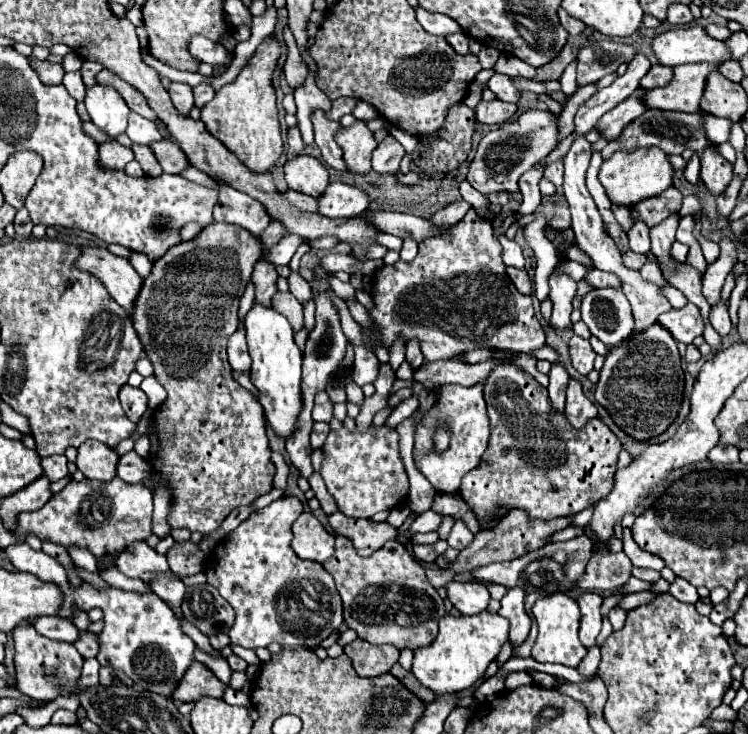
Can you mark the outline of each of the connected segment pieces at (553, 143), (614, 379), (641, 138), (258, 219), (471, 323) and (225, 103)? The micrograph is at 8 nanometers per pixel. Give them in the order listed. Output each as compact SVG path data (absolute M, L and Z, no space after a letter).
M528 109L518 119L502 123L498 129L492 129L482 137L466 179L482 195L494 191L518 191L518 179L528 169L532 169L534 163L538 163L558 147L558 135L558 117L552 111Z
M658 323L636 333L624 343L608 349L600 381L596 383L596 401L606 407L616 425L638 441L652 439L666 431L676 417L684 391L684 371L674 337Z
M648 109L644 115L640 115L638 119L634 119L634 123L628 123L618 139L612 139L606 145L604 159L608 159L612 155L612 151L634 151L634 147L652 147L652 145L664 149L668 155L680 155L684 149L692 149L696 153L702 153L708 143L710 141L704 135L704 129L702 129L698 113L688 115L688 113L650 111Z
M220 187L220 199L214 207L214 221L238 225L250 231L254 237L260 237L262 231L270 225L270 215L250 195L236 191L232 187Z
M470 209L460 223L456 223L450 233L432 237L420 243L420 251L414 261L396 261L394 265L384 265L376 273L376 307L372 309L372 319L380 329L380 339L386 347L398 337L398 333L408 341L410 337L420 339L422 353L428 361L450 359L456 353L466 353L478 347L508 349L514 353L532 353L544 347L544 329L538 323L532 297L520 295L510 277L506 275L506 265L502 261L502 245L494 237L492 223L478 219L478 213Z
M266 39L250 63L240 71L236 81L224 85L216 91L216 97L202 107L202 123L206 131L214 135L222 145L232 151L252 173L264 175L268 173L280 159L284 147L280 137L276 95L272 89L272 71L280 57L280 45L274 39Z

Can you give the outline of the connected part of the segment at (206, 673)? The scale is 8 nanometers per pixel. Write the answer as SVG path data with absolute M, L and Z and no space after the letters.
M194 661L184 679L180 681L178 689L174 691L172 699L176 701L198 701L200 697L222 697L228 685L224 685L204 663Z

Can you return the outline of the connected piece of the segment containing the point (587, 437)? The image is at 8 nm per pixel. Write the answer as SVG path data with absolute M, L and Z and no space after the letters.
M498 365L490 377L484 381L484 399L488 405L490 417L490 441L488 449L482 455L480 465L464 475L460 485L460 495L474 511L478 521L498 519L502 509L522 509L530 519L558 519L570 517L586 507L594 507L602 501L614 483L618 453L622 451L620 439L608 429L608 425L594 417L582 431L574 431L566 423L564 413L554 413L550 407L550 397L546 389L528 373L516 365Z

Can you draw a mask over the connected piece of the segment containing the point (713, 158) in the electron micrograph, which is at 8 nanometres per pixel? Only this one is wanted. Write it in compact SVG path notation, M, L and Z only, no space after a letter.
M710 143L710 147L706 147L706 151L702 153L702 171L700 177L704 181L704 185L710 189L712 195L720 195L726 185L732 181L732 163L726 161L714 143Z

